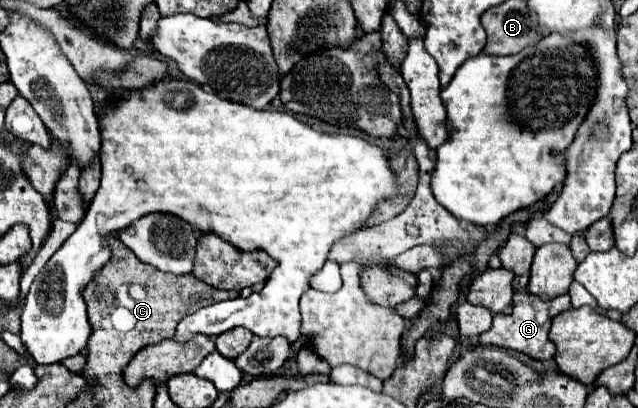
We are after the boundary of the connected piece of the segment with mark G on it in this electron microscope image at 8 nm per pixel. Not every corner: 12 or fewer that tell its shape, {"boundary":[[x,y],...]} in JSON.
{"boundary":[[527,289],[513,295],[511,315],[493,315],[479,335],[495,345],[551,361],[553,317],[569,295],[543,299]]}

